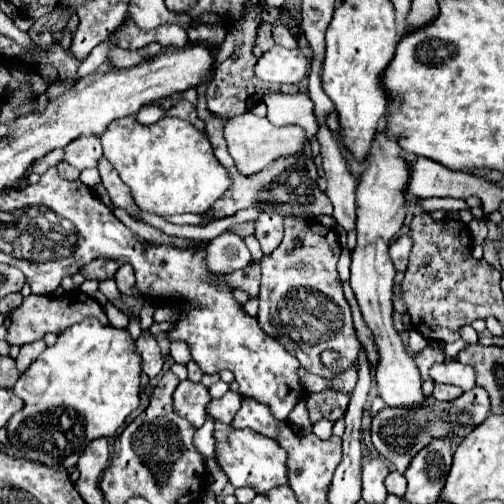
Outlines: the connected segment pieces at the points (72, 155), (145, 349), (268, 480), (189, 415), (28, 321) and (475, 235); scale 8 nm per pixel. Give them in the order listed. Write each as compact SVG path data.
M83 136L73 140L71 144L67 144L63 148L63 162L67 162L69 166L75 166L79 170L85 168L97 168L99 160L103 158L103 148L101 148L101 140L97 136Z
M145 330L137 338L137 348L139 348L141 358L143 358L143 372L149 378L155 378L163 368L163 356L161 356L159 346L157 346L157 342L155 342L155 338L153 338L153 334L149 330Z
M215 420L213 436L215 436L217 462L223 468L223 472L227 474L233 488L249 486L257 494L265 494L273 486L287 484L287 466L285 466L287 452L279 444L275 444L271 438L257 434L251 428L235 428L231 424L225 426L219 420Z
M181 380L173 392L173 410L185 418L193 428L201 428L207 420L207 404L211 396L203 384Z
M65 292L63 296L61 294L45 294L45 296L27 296L23 300L23 304L19 308L15 308L11 312L11 326L7 328L7 344L13 346L23 346L23 344L29 344L29 342L35 342L35 340L41 340L47 332L55 332L59 334L61 330L77 324L77 322L83 322L87 316L95 316L101 324L109 324L103 308L97 304L95 298L83 294L83 292Z
M473 219L469 223L469 229L471 230L472 238L473 238L473 243L476 244L481 244L482 242L485 241L485 238L487 238L488 235L488 229L485 223L485 220L477 220Z

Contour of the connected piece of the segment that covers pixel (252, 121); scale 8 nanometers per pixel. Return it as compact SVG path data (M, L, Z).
M251 112L229 118L225 122L223 136L227 140L227 150L229 150L231 158L235 160L235 166L237 166L239 174L243 174L243 176L251 176L251 174L259 172L259 170L263 170L275 158L303 152L303 140L307 138L305 132L299 126L277 128L267 118L259 118L259 116L251 114Z

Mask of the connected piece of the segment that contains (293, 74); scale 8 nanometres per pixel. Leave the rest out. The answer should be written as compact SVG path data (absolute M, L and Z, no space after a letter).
M273 46L269 52L265 52L257 66L255 72L259 78L265 82L277 82L277 84L299 84L309 70L307 56L295 48L287 50L283 46Z

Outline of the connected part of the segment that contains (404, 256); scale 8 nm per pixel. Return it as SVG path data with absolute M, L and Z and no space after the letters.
M409 234L399 236L399 238L391 244L389 256L391 256L391 262L395 264L395 268L397 268L399 272L405 272L405 270L407 270L409 252L411 252L411 238L409 238Z

